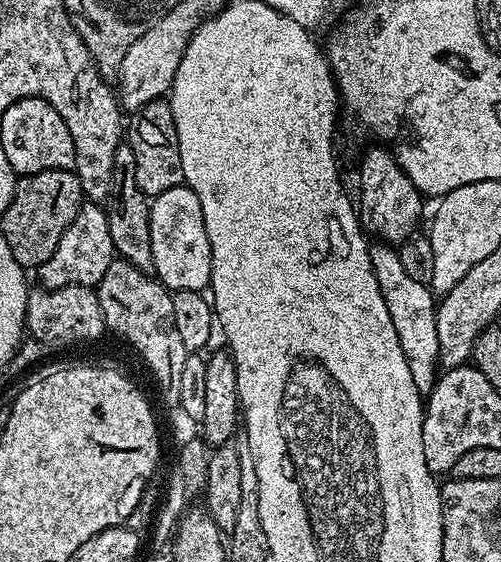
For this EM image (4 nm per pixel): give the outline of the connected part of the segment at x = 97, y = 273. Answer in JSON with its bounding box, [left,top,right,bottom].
[38,202,114,289]

